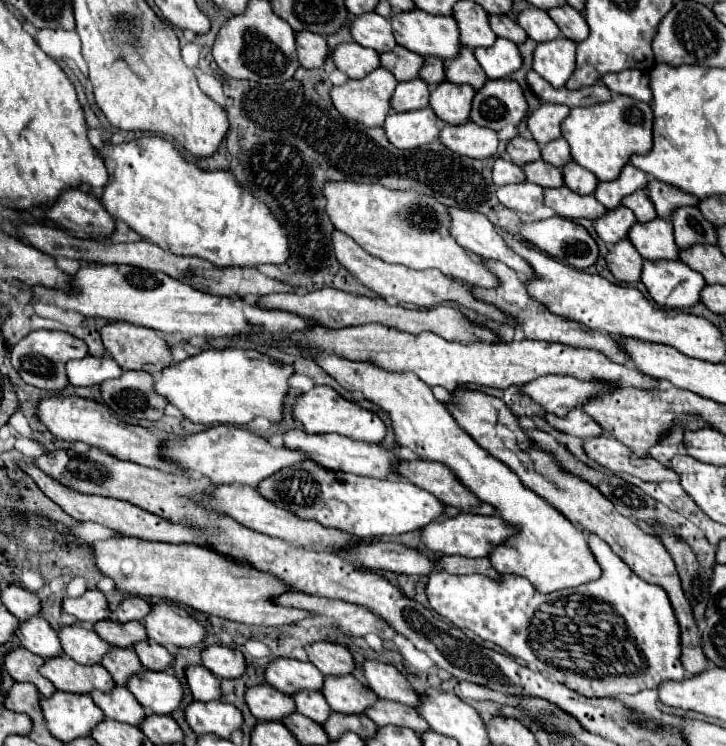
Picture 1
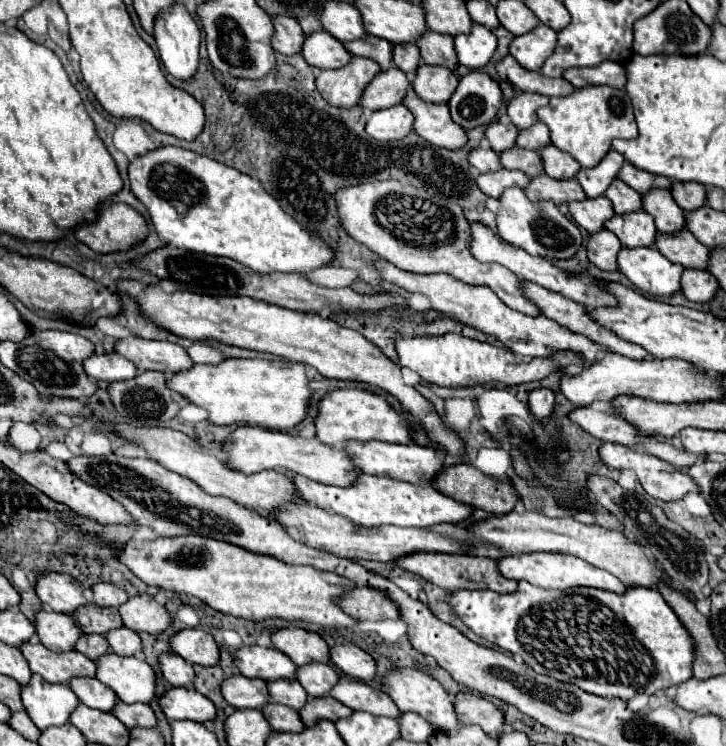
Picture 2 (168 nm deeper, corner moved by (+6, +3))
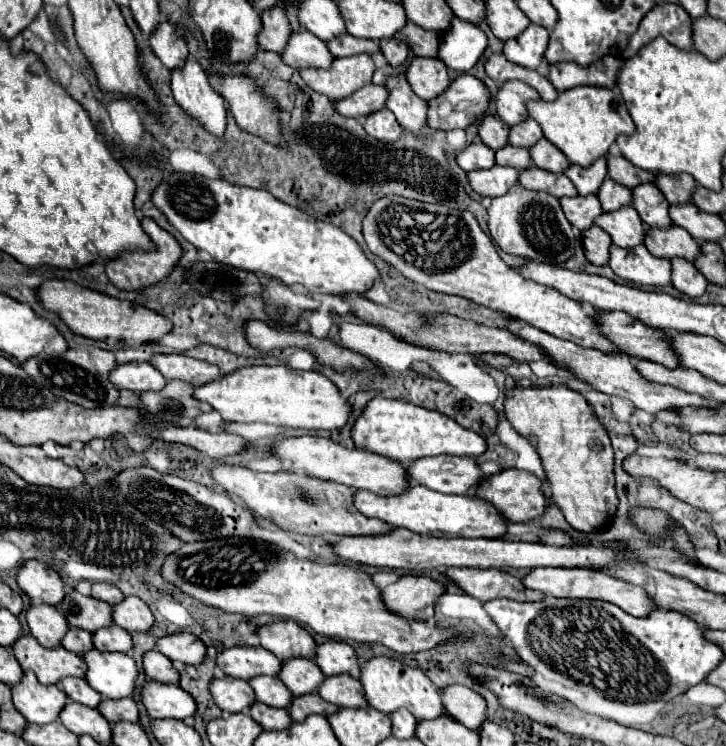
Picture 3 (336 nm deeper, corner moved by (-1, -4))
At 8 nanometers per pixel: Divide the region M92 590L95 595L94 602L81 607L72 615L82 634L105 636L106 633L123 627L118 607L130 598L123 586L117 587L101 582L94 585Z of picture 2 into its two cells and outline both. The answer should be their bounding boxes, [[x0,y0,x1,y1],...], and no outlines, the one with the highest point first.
[[92,583,130,608],[72,602,123,636]]

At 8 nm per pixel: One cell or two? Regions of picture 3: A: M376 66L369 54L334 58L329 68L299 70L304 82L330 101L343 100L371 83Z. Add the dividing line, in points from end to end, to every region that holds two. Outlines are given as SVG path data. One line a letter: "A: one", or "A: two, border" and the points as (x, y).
A: one

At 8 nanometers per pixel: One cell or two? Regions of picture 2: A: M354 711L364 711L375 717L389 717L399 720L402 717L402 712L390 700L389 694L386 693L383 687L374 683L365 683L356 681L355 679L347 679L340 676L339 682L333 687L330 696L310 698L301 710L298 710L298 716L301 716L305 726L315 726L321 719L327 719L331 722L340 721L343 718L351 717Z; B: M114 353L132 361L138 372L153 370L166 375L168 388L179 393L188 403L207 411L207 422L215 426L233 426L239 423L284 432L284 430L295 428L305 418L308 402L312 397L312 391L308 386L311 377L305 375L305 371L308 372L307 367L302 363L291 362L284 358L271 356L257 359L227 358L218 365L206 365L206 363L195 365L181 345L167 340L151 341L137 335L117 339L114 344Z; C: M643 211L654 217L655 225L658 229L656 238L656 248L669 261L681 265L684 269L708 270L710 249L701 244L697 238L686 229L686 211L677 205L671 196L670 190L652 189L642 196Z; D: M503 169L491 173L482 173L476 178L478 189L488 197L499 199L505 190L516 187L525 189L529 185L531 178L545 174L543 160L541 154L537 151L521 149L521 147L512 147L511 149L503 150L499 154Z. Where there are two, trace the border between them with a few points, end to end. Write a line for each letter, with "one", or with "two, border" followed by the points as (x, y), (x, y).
A: two, border (329, 696), (333, 696), (353, 711)
B: two, border (194, 364), (188, 368), (178, 369), (167, 377)
C: two, border (685, 229), (683, 228), (677, 232), (658, 232)
D: two, border (503, 168), (521, 170), (530, 178)

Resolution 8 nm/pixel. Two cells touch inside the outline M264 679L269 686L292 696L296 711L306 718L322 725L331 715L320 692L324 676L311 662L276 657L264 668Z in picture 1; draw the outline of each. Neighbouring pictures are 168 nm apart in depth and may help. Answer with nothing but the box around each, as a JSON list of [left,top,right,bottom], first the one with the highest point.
[[264,657,324,696],[292,689,332,725]]

